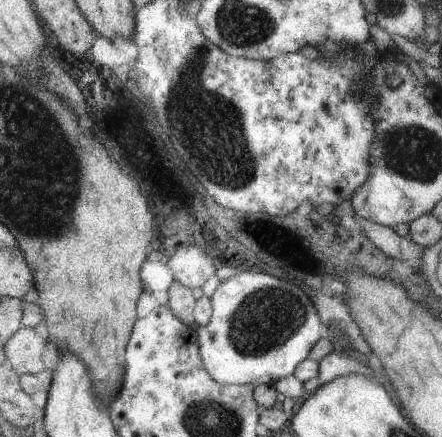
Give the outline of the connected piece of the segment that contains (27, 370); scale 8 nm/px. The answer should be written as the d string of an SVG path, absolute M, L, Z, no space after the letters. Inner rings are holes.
M22 326L4 347L8 366L20 376L39 374L45 370L43 354L47 348L47 340L35 328Z

